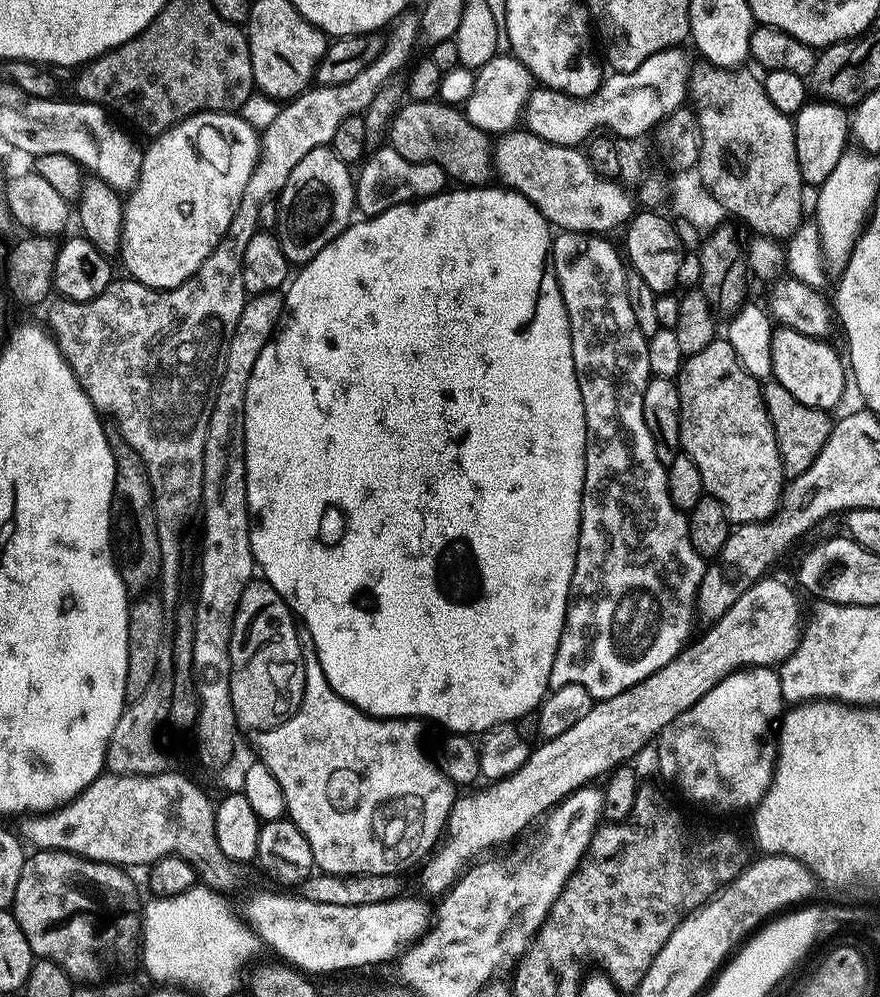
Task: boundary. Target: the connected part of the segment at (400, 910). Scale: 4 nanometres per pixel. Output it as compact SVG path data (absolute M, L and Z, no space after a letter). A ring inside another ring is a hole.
M266 892L262 896L256 897L248 904L248 914L246 914L246 920L251 925L253 931L257 933L261 941L265 945L268 944L277 952L281 961L287 962L294 968L305 974L313 974L312 972L328 972L324 974L334 974L330 972L340 972L338 974L347 973L347 968L358 968L354 970L364 970L367 964L380 964L383 960L392 960L396 955L403 953L405 950L412 947L430 927L430 908L423 904L420 900L404 900L405 898L397 898L390 902L378 902L377 904L371 904L370 906L326 906L326 902L310 902L304 896L299 894L293 894L293 896L282 896L278 892Z

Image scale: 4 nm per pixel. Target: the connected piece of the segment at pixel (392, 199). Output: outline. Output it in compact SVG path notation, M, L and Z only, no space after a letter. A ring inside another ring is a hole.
M380 146L376 153L369 155L359 165L358 175L355 177L356 206L355 211L361 217L377 216L399 204L410 204L418 200L425 200L427 196L436 196L445 191L450 177L437 164L423 164L410 162L398 154L391 146Z

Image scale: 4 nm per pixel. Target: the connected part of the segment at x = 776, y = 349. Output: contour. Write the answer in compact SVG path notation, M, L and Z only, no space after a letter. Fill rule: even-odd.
M777 327L772 333L772 376L798 402L825 410L835 409L838 398L842 398L846 379L846 364L832 348L827 348L824 340L802 334L793 328ZM841 360L841 361L840 361Z

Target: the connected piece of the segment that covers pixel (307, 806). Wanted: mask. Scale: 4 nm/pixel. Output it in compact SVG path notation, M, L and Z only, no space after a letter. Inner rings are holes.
M305 655L304 697L300 703L300 709L286 722L282 722L282 726L274 726L265 732L255 733L254 740L256 740L256 752L260 755L257 756L259 763L266 765L270 774L274 774L274 778L278 778L278 786L282 786L282 794L286 798L287 819L292 820L294 826L298 826L298 830L302 830L302 834L306 834L306 842L310 842L310 850L314 854L314 862L319 871L339 876L349 876L350 874L390 874L394 876L403 873L405 871L403 868L408 868L411 864L418 863L417 865L419 865L437 847L448 823L452 804L457 798L458 788L440 769L439 763L433 757L431 760L424 753L424 748L420 745L420 735L424 732L423 726L425 727L416 718L381 718L370 716L360 708L355 708L353 704L339 696L330 686L330 682L326 682L326 674L322 674L322 666L316 655Z

